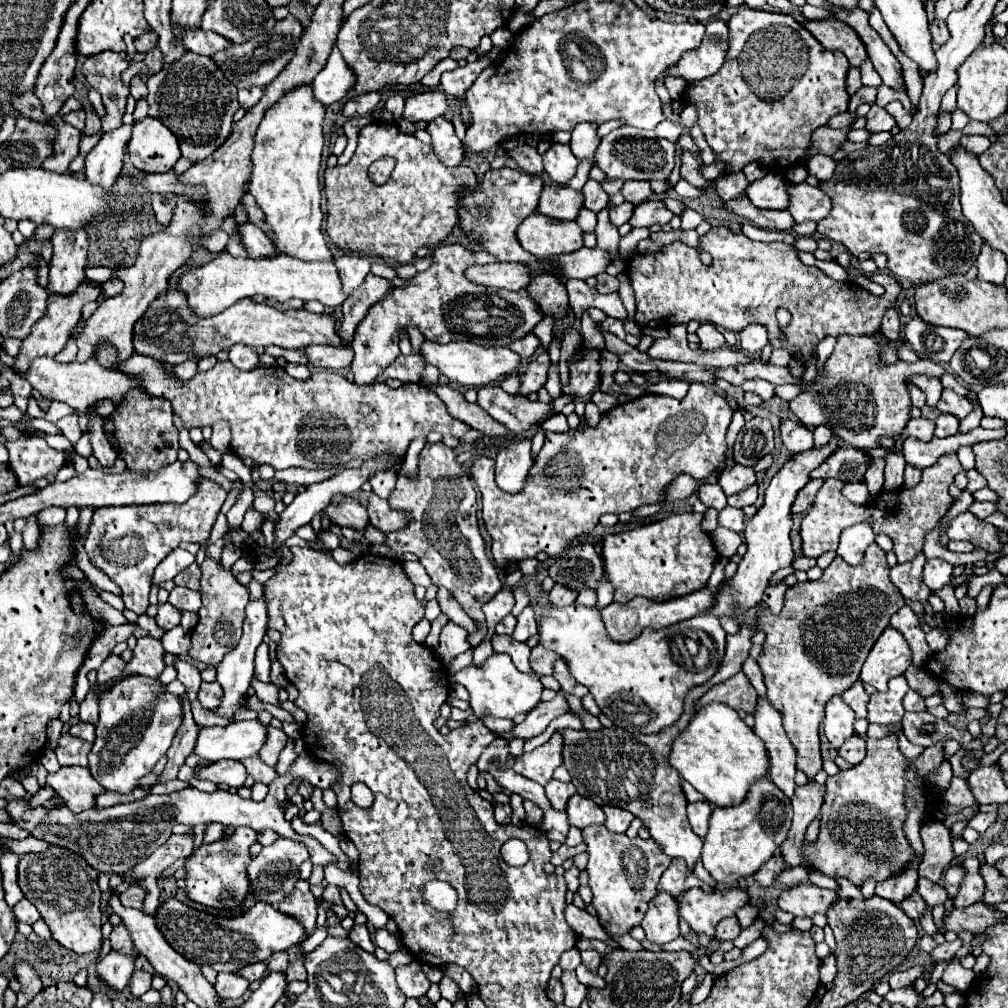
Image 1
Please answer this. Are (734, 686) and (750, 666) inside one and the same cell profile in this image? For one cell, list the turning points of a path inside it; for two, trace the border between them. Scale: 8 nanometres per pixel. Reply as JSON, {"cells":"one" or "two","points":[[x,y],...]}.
{"cells":"two","points":[[742,670],[743,673],[745,673],[745,675],[747,675],[747,677],[749,678],[751,685],[753,685],[759,697]]}

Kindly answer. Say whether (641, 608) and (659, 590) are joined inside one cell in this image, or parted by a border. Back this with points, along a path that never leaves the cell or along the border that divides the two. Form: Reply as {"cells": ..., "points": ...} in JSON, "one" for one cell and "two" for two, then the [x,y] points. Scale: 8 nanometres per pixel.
{"cells":"two","points":[[614,602],[626,603],[635,597],[644,597],[651,601],[663,602],[683,598],[685,595],[699,591]]}

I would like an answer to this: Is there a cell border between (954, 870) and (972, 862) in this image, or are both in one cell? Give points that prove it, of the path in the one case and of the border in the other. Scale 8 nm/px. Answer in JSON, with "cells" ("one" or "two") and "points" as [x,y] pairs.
{"cells":"two","points":[[953,899],[957,896],[957,893],[961,888],[961,883],[963,882],[963,879],[966,879],[967,876],[967,868],[963,864]]}

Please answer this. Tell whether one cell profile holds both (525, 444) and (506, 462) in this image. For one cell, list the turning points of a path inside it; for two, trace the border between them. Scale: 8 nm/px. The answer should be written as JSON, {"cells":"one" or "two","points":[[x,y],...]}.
{"cells":"one","points":[[511,467]]}

